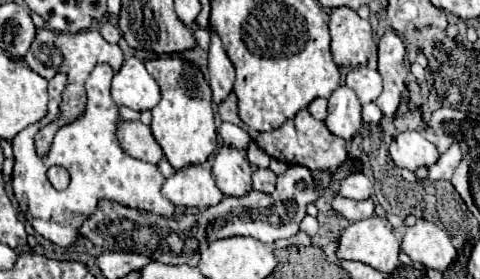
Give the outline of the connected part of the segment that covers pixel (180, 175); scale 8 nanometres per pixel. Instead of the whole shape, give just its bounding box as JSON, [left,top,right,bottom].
[163,166,225,208]

